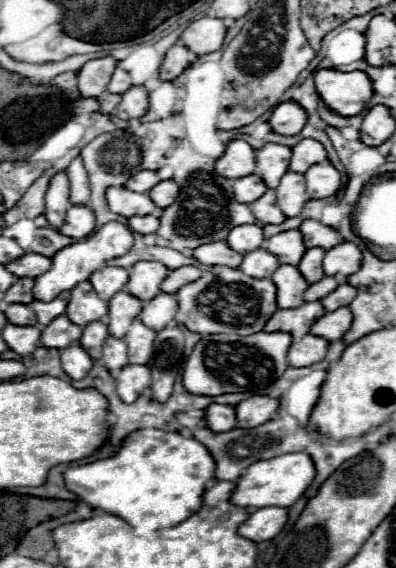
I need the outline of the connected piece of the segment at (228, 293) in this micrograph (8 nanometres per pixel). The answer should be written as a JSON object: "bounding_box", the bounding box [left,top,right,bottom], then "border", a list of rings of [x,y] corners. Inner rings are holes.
{"bounding_box":[175,265,277,335],"border":[[[221,265],[207,269],[197,281],[181,287],[175,293],[175,299],[179,303],[175,321],[199,335],[259,333],[259,331],[263,331],[263,327],[271,319],[271,315],[277,311],[275,285],[271,279],[247,277],[239,269],[227,269]]]}

